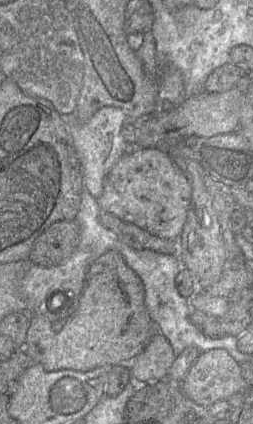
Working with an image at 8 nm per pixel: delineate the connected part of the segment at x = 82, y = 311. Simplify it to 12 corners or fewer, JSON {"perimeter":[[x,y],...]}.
{"perimeter":[[116,250],[88,267],[78,308],[30,314],[46,371],[129,364],[156,331]]}

